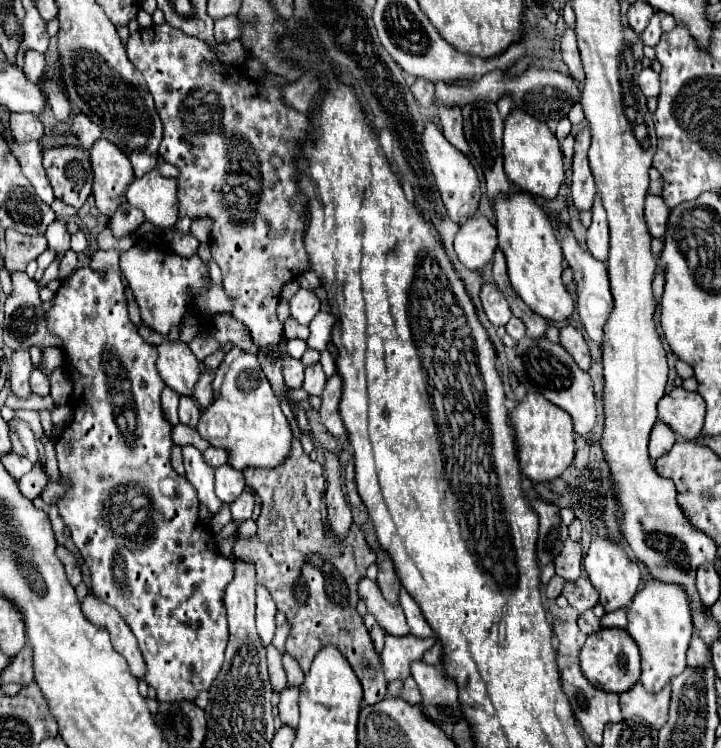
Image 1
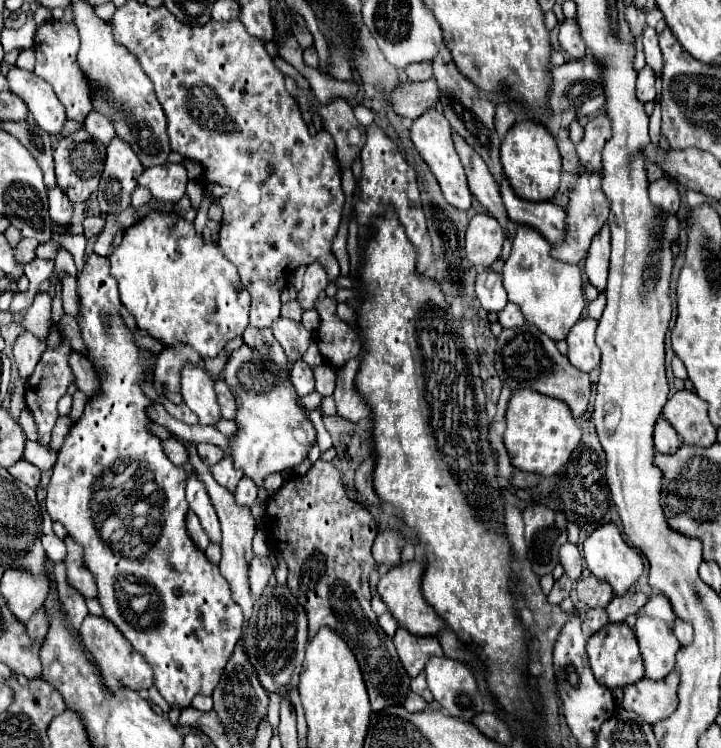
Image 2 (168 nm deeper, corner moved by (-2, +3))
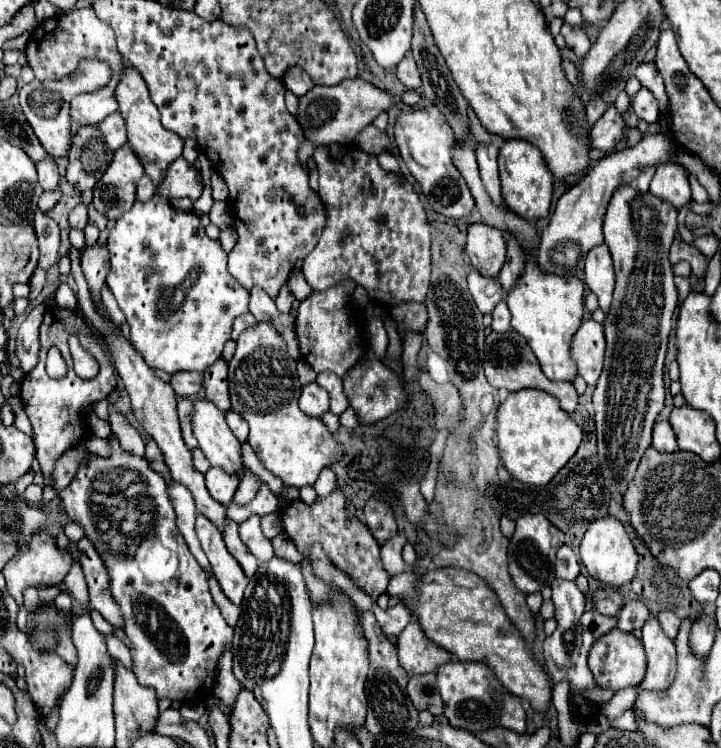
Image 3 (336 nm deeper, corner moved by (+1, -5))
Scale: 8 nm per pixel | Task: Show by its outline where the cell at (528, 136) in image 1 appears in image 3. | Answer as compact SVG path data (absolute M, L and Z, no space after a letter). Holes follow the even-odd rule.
M509 139L501 145L499 151L499 175L501 175L501 195L509 211L515 215L535 221L549 215L551 193L553 193L553 175L549 173L541 151L535 145L529 145L521 139Z

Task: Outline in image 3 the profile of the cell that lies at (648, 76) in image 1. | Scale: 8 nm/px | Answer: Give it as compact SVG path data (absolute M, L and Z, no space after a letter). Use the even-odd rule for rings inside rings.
M641 87L639 93L633 99L633 109L639 115L639 119L647 121L647 123L655 123L659 119L659 105L657 99L653 97L653 93L649 93L649 89Z

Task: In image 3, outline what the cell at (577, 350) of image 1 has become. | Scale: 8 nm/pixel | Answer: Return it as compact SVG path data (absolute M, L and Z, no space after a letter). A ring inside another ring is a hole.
M589 319L583 321L577 335L573 337L573 359L577 361L579 375L587 385L595 385L603 369L605 353L605 333L603 325Z

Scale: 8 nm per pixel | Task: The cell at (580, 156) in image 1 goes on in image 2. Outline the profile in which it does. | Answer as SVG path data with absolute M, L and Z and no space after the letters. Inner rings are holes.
M598 115L590 119L590 123L584 127L584 139L576 145L582 171L596 173L602 169L600 151L610 137L612 137L612 131L610 131L610 121L606 115Z

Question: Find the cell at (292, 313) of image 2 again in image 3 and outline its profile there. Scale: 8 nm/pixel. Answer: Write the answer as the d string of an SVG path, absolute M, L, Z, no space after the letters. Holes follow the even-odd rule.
M283 285L281 287L281 293L277 295L277 299L275 299L275 303L277 303L277 309L281 311L281 313L289 313L291 311L291 303L293 303L293 293L289 291L289 287L287 285Z

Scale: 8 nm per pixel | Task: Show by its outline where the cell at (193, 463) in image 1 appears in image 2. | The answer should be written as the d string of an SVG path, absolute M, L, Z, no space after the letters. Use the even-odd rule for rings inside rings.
M188 473L186 499L206 529L210 541L220 543L220 521L216 521L216 509L212 509L212 501L208 501L208 493L204 493L204 485L200 485L200 477L196 477L196 473Z

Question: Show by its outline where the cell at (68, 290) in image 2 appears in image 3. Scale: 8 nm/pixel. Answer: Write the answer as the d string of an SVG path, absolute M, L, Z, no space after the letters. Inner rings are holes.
M179 399L177 403L177 413L179 413L179 423L181 423L181 435L183 441L189 449L197 447L197 439L193 437L193 429L191 429L191 415L193 415L193 399Z

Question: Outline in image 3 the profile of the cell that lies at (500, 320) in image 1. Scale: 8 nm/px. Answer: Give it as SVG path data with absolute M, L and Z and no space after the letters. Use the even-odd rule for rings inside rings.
M471 271L467 277L469 291L481 313L491 313L493 307L503 299L503 287L495 277L483 277L477 271Z

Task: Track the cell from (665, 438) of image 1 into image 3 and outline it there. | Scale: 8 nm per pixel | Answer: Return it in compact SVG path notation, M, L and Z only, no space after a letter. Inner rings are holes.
M657 421L653 427L653 447L657 451L675 451L677 449L677 441L675 441L675 433L673 427L667 421Z

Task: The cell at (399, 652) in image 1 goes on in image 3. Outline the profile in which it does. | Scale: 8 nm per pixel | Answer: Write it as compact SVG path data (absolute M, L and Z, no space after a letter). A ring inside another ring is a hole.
M411 621L397 639L397 653L399 663L407 671L409 677L413 675L425 675L435 671L439 665L451 661L451 655L441 649L437 643L429 641L425 637L421 625L417 621Z

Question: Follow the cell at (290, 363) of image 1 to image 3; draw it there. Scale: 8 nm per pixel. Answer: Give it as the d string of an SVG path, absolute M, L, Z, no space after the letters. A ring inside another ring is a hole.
M309 383L301 391L299 407L309 417L321 417L323 413L329 411L329 393L317 383Z

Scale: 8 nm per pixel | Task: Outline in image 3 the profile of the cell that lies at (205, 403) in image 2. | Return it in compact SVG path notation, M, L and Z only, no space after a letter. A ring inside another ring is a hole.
M205 399L195 401L193 433L211 467L221 467L225 473L241 477L241 443L233 437L225 415L213 403Z

